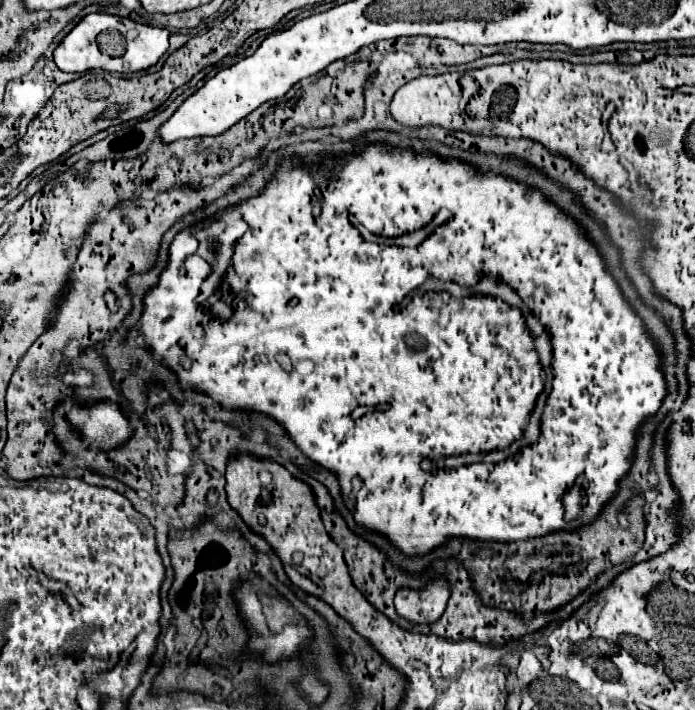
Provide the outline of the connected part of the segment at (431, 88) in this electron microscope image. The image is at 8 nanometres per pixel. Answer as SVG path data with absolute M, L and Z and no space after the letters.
M460 72L454 74L440 74L440 76L420 76L408 84L404 84L396 94L394 100L390 104L390 112L392 116L406 124L406 126L422 126L422 124L438 124L450 130L468 130L464 116L458 108L460 96L462 96L462 88L458 84L458 80L462 78Z

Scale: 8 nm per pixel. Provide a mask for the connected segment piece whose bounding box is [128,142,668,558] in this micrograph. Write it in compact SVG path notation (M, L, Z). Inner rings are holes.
M372 142L360 150L354 150L346 156L344 166L346 170L342 170L340 178L330 182L324 192L320 192L324 196L324 216L314 218L312 214L312 206L310 202L316 198L312 196L312 180L302 174L300 170L288 170L288 160L284 160L282 164L286 166L278 166L278 170L270 176L270 180L266 182L264 190L258 196L246 198L242 202L238 202L234 208L242 214L242 220L250 226L250 230L238 240L236 244L236 256L233 256L230 262L230 267L225 276L225 283L217 290L214 295L227 297L227 304L234 310L234 320L220 320L216 318L208 308L202 308L196 304L196 296L200 292L200 284L212 274L210 264L198 256L198 240L190 238L186 231L179 232L170 248L168 248L168 264L162 270L158 284L152 286L142 304L142 316L140 316L140 324L128 334L128 338L136 338L142 336L144 338L144 346L148 350L152 350L154 354L164 354L164 350L168 350L168 346L182 346L186 350L186 356L190 360L190 370L182 368L176 372L180 386L192 388L194 392L206 394L208 398L214 400L216 406L226 408L226 410L240 410L240 412L258 412L258 414L266 414L270 418L274 418L284 432L288 434L288 438L298 446L298 450L310 458L314 464L322 466L324 470L328 470L330 474L336 476L340 490L344 498L348 498L352 490L352 482L360 480L360 490L356 494L354 502L354 520L357 524L364 526L366 530L372 532L380 532L384 536L388 536L388 540L392 542L392 546L406 558L422 558L428 556L430 552L434 552L436 548L442 548L448 544L450 538L468 538L474 542L522 542L528 538L542 538L546 534L552 532L562 532L570 527L582 525L581 518L577 517L569 525L565 519L564 504L562 504L562 496L560 500L551 499L552 496L558 496L558 488L564 492L574 484L574 480L578 476L584 476L582 485L583 491L583 514L588 518L593 518L604 508L605 504L617 493L620 482L628 476L632 464L634 464L634 454L636 454L636 438L638 432L642 428L642 424L646 424L646 420L654 418L664 402L664 398L668 396L668 382L662 370L662 350L658 348L658 344L654 342L654 338L648 334L644 320L636 314L636 310L630 306L630 302L624 298L620 286L616 284L616 278L608 272L606 260L602 256L602 252L598 250L598 246L592 242L592 238L588 236L588 232L582 228L582 224L568 216L556 202L552 202L542 190L538 188L530 188L526 184L520 184L514 178L504 178L502 174L476 174L476 170L472 170L472 174L466 174L466 162L456 160L456 158L442 158L436 152L414 152L412 148L402 148L402 146L392 146L386 142ZM448 208L454 216L450 220L444 222L444 236L436 234L436 242L430 236L430 256L410 256L410 252L400 252L398 246L394 246L392 250L380 250L380 246L372 246L372 242L366 242L360 232L350 224L348 214L354 214L356 220L360 220L360 224L370 230L376 236L384 236L384 238L396 238L408 232L416 232L418 228L428 226L434 216L442 210ZM482 272L492 272L494 276L502 278L504 282L508 282L510 286L514 286L518 290L518 294L528 302L530 310L540 318L540 322L546 322L546 326L550 328L552 336L554 336L554 382L552 382L552 392L548 396L548 404L544 408L544 420L542 420L542 434L536 446L532 448L524 448L518 456L510 458L508 462L502 462L498 466L470 466L472 470L454 470L454 472L444 472L444 470L436 470L434 474L424 472L420 474L420 464L422 460L430 460L430 462L438 462L444 460L448 456L454 454L486 454L490 450L496 450L500 446L510 446L512 442L520 440L528 420L534 412L536 406L536 398L542 392L542 364L540 358L536 356L536 348L534 348L534 338L532 332L526 328L526 318L522 316L522 312L518 308L508 306L504 300L496 298L496 296L484 296L484 294L470 294L466 298L454 298L450 292L446 292L444 288L424 288L426 280L430 276L438 278L438 280L448 280L448 282L456 282L460 286L474 286L478 282L478 278L482 276ZM238 292L244 295L242 299L234 299L233 295ZM286 354L290 358L292 370L286 372L282 368L282 364L276 360L276 356ZM308 358L314 362L314 370L306 376L296 376L296 364ZM378 404L388 404L382 406L382 410L374 410L368 412L368 416L362 416L358 420L352 420L350 414L356 406L378 406Z

